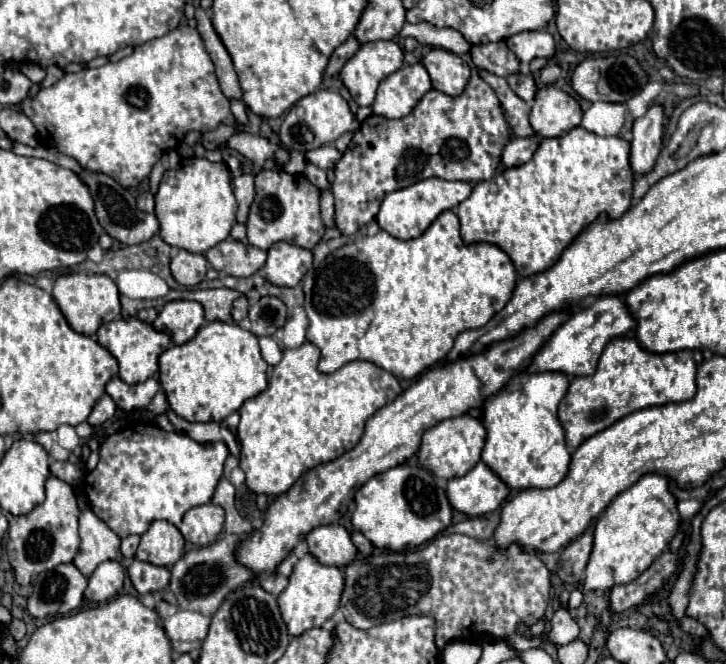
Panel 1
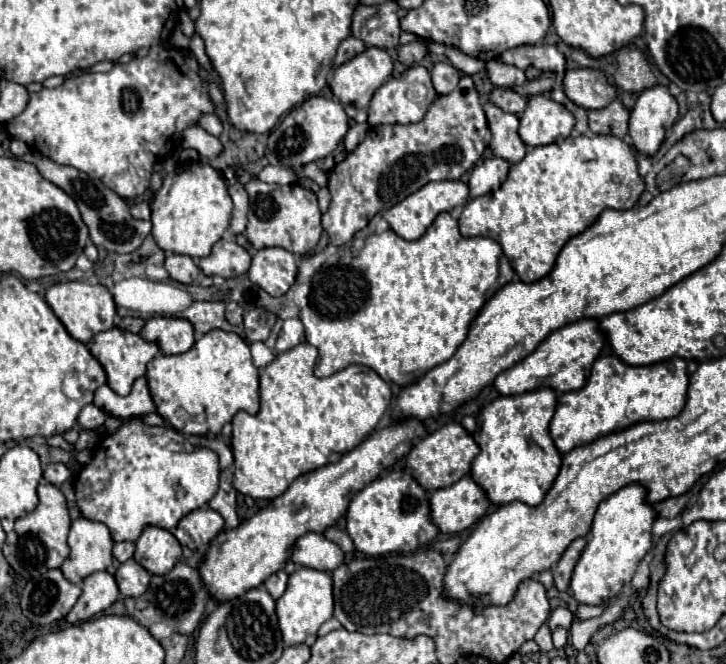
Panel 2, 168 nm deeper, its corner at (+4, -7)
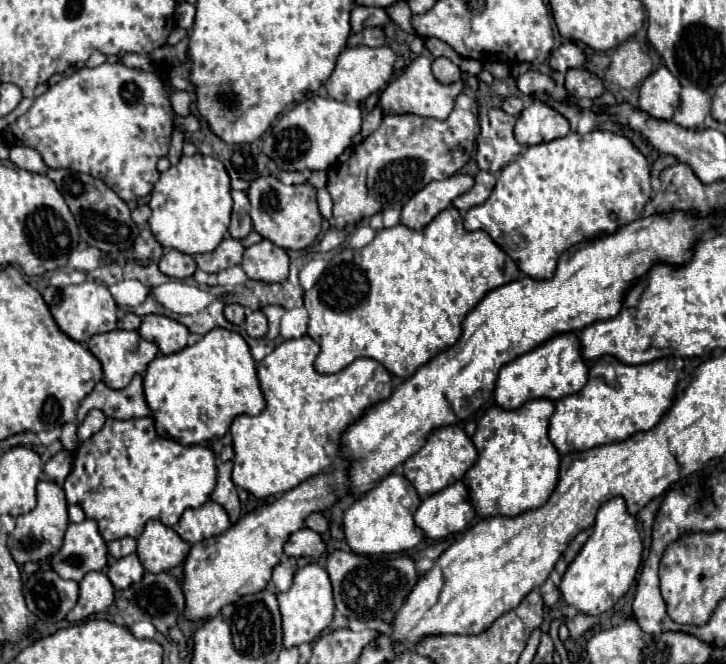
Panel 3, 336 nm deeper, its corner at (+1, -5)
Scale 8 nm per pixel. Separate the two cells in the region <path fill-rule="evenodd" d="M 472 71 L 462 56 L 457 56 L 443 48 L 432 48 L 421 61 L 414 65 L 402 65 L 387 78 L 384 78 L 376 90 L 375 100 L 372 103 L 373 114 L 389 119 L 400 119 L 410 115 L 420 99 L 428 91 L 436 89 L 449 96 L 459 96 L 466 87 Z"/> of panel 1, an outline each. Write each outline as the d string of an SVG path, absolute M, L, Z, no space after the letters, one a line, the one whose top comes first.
M432 48L421 63L432 80L432 89L445 92L449 96L459 96L466 87L472 73L462 56L457 56L443 48Z
M421 61L414 65L402 65L387 78L384 78L376 90L375 100L372 103L373 114L389 119L400 119L410 115L420 99L432 89L432 80Z

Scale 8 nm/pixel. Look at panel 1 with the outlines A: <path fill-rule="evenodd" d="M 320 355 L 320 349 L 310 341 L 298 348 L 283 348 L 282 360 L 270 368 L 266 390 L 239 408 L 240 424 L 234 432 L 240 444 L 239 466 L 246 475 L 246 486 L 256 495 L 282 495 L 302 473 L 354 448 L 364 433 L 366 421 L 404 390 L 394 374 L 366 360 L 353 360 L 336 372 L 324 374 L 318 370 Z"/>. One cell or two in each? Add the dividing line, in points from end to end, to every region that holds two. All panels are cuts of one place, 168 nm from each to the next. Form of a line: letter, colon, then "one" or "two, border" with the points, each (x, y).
A: one

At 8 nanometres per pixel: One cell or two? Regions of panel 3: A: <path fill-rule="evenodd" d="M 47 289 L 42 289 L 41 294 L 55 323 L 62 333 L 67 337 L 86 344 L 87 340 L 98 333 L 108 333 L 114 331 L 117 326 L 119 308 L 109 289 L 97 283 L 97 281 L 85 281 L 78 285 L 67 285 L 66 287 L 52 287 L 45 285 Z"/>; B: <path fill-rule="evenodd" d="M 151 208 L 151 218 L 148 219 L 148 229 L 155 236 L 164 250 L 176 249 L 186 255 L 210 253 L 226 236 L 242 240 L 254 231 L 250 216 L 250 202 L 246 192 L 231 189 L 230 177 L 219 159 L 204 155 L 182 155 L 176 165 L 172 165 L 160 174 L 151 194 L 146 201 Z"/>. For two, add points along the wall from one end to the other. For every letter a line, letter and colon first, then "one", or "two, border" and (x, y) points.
A: one
B: two, border (232, 191), (231, 214), (227, 230), (229, 234)

